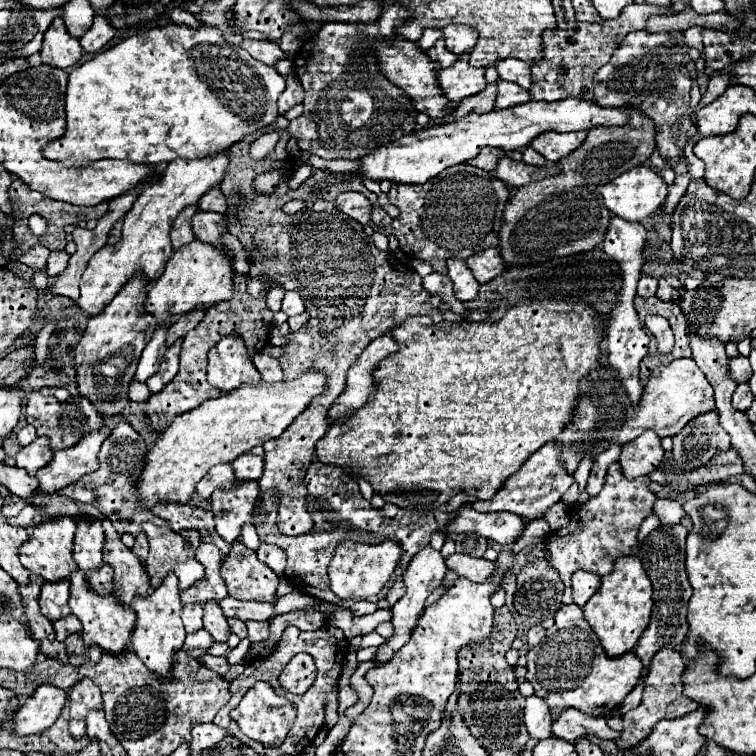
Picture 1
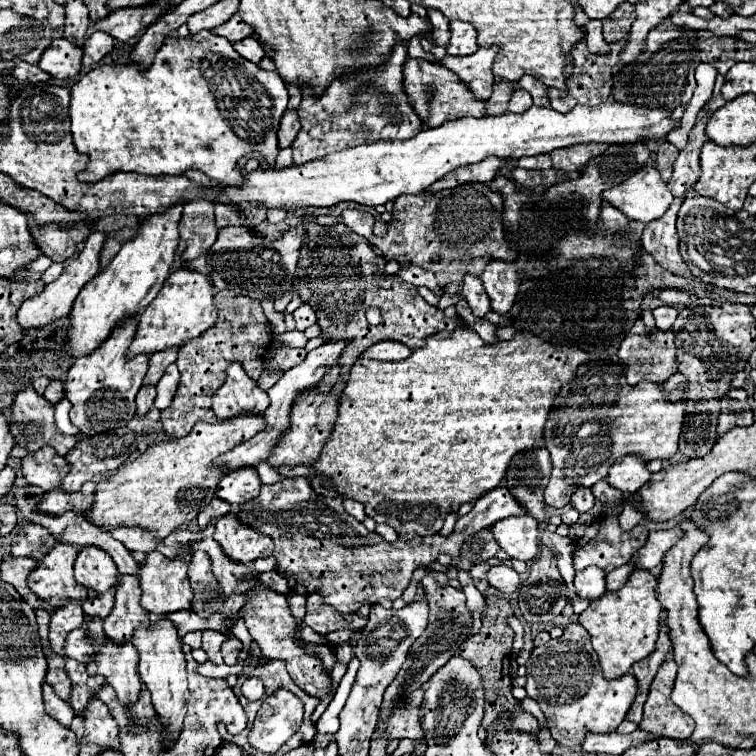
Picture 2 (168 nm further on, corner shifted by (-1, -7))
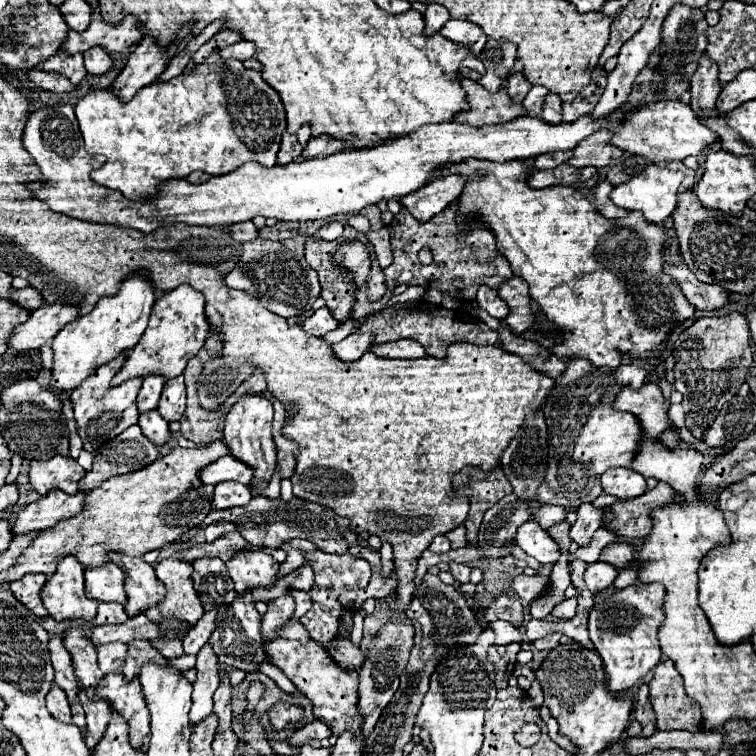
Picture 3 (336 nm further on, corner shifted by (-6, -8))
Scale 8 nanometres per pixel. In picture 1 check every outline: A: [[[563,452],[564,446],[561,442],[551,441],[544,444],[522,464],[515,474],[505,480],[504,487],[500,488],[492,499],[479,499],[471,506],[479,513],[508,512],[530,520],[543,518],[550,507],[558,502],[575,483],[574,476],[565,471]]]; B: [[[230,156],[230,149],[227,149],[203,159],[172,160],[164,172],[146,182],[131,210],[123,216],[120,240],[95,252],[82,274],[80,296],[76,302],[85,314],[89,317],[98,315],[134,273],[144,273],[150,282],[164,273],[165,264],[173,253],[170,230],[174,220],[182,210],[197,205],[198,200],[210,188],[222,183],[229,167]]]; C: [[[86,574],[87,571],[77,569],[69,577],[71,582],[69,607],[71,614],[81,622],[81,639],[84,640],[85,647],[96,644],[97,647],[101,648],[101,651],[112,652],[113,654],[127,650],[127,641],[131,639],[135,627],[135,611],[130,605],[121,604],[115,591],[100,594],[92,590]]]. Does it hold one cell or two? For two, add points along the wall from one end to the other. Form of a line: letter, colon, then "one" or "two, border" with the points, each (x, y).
A: one
B: one
C: one

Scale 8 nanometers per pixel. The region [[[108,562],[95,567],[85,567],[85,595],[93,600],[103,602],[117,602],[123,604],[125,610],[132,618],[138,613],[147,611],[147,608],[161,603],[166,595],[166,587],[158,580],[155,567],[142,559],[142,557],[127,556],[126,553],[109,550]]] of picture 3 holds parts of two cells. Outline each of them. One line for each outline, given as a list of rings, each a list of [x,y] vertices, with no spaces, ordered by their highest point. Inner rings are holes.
[[[109,550],[107,556],[125,574],[123,587],[127,600],[123,606],[129,618],[161,603],[163,596],[166,595],[166,587],[158,580],[155,567],[145,562],[142,557],[127,556],[126,553],[114,550]]]
[[[110,559],[99,566],[85,567],[83,579],[86,597],[103,602],[117,602],[123,605],[126,603],[127,596],[123,587],[125,574]]]

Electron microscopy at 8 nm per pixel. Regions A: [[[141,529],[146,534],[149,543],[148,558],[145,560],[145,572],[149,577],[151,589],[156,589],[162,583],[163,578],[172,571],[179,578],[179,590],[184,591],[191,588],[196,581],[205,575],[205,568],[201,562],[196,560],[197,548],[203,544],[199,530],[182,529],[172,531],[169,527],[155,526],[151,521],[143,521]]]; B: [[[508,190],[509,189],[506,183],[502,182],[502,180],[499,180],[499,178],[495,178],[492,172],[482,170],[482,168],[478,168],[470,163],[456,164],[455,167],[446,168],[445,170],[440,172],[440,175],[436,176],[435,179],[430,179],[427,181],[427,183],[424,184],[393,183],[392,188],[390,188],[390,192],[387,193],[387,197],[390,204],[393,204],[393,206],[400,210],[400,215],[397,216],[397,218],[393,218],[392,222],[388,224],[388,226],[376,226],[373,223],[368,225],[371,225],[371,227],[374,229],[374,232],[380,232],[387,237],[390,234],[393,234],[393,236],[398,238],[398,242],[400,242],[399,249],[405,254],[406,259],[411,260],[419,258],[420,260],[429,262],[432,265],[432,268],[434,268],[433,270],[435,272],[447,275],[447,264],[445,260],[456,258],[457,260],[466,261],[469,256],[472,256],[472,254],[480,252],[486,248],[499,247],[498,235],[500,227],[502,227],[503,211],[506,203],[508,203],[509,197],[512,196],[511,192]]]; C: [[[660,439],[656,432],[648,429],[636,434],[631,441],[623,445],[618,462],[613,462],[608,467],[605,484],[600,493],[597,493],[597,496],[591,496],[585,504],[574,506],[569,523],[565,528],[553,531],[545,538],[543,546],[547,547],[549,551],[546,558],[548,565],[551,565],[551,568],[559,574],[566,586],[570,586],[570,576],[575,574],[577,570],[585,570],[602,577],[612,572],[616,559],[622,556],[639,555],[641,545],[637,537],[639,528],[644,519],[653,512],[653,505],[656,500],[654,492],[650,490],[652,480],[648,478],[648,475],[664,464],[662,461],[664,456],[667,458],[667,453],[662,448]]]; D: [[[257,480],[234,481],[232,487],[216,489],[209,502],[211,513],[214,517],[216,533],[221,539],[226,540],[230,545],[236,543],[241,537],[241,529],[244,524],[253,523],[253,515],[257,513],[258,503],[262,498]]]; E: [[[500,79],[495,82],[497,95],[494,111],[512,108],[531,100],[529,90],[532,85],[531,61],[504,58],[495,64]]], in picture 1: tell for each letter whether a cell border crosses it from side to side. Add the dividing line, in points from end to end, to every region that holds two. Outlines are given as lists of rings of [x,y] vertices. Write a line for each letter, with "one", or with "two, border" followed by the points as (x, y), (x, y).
A: one
B: one
C: two, border (618, 461), (621, 470), (630, 479), (640, 475), (647, 475)
D: one
E: two, border (500, 79), (517, 83), (528, 91)

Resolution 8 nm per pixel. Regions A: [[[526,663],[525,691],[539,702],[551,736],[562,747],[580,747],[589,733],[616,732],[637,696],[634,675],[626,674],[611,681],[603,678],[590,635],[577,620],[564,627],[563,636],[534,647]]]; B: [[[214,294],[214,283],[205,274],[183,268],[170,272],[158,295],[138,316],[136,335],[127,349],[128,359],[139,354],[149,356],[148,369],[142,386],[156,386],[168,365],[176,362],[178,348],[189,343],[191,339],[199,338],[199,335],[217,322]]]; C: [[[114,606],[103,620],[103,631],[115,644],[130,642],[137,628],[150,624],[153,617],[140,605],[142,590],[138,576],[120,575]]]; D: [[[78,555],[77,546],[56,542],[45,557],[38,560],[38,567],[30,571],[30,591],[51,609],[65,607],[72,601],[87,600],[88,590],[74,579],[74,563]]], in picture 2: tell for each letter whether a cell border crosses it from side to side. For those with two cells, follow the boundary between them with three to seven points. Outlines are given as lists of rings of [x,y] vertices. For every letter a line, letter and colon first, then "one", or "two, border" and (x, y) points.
A: one
B: two, border (178, 347), (171, 346), (153, 352), (149, 356)
C: one
D: one

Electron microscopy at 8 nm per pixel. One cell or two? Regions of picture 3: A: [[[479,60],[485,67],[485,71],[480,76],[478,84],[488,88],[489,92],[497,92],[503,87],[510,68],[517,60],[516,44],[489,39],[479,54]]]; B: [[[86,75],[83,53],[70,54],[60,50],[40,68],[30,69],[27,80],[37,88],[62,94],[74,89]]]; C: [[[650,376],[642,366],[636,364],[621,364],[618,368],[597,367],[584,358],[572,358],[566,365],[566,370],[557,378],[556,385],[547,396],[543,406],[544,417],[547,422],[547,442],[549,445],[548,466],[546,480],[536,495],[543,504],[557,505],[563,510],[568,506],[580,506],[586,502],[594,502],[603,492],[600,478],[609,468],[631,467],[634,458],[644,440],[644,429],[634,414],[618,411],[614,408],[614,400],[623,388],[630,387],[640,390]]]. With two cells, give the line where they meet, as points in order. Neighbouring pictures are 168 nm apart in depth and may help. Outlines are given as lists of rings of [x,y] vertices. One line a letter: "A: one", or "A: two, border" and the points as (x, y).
A: one
B: two, border (40, 68), (47, 71), (58, 71), (65, 75), (74, 85)
C: one

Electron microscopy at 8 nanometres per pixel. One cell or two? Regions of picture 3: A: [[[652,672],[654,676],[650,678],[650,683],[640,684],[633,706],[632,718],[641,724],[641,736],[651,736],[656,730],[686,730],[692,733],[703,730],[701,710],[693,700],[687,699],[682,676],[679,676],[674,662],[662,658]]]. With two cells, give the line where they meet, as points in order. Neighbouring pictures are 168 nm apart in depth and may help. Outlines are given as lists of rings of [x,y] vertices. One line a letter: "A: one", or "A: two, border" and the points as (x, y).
A: two, border (649, 684), (648, 698), (653, 711), (656, 729)

